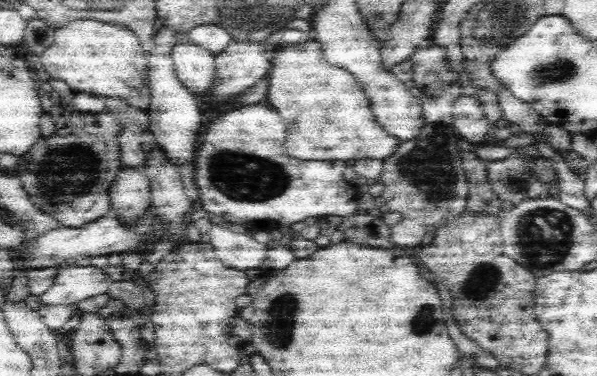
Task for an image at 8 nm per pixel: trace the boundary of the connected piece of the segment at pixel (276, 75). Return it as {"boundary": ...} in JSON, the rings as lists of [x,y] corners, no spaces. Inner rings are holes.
{"boundary":[[[306,40],[276,52],[269,70],[268,104],[282,114],[286,124],[294,124],[294,134],[286,138],[286,154],[298,160],[384,160],[392,156],[401,140],[382,130],[370,112],[362,88],[346,69],[326,62],[321,44]]]}

